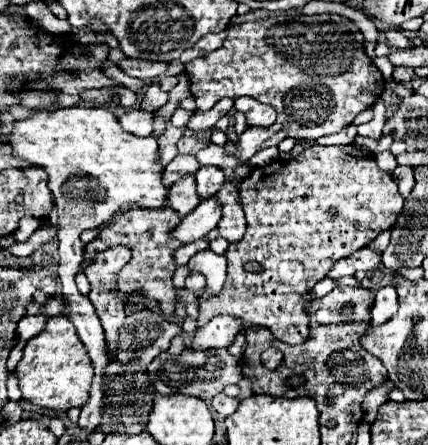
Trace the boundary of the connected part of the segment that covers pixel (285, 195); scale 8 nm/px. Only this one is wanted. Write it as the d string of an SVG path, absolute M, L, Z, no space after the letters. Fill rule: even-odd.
M314 144L294 160L276 160L264 168L254 168L252 174L240 184L240 200L246 214L246 234L240 242L230 244L224 252L224 258L228 260L228 276L220 294L210 294L208 290L196 294L196 324L200 328L218 314L232 314L250 326L268 328L278 340L286 344L300 344L308 338L306 304L312 300L312 288L326 278L332 264L368 246L382 230L392 228L400 216L400 210L404 210L404 198L400 196L392 174L382 172L376 166L374 156L356 148L354 144ZM246 262L258 262L262 272L254 274L244 270Z

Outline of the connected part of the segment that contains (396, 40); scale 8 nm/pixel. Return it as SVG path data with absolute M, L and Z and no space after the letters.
M389 30L386 33L386 38L389 46L392 46L396 49L405 49L410 45L409 39L403 33L397 30Z

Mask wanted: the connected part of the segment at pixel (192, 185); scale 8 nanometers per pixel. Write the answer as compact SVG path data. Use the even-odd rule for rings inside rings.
M186 174L184 178L180 178L180 182L174 182L170 186L166 206L170 206L172 210L180 212L180 216L184 216L190 210L194 210L198 206L198 202L200 200L198 200L198 194L196 194L196 180L194 180L194 176Z

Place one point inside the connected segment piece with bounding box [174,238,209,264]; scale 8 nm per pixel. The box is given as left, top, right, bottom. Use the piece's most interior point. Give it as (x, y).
(183, 254)

